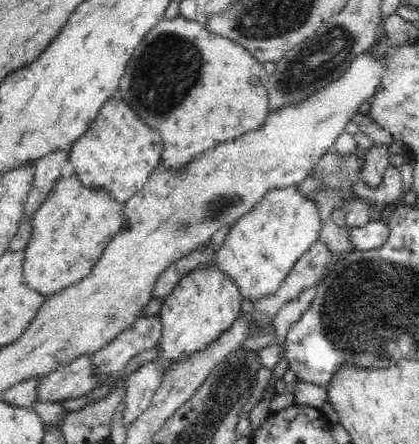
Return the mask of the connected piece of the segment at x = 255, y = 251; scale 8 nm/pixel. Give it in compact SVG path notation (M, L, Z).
M295 185L271 189L247 214L232 223L225 242L216 252L215 265L237 283L243 298L256 301L277 292L297 260L319 241L320 230L320 214L313 200L299 192Z

